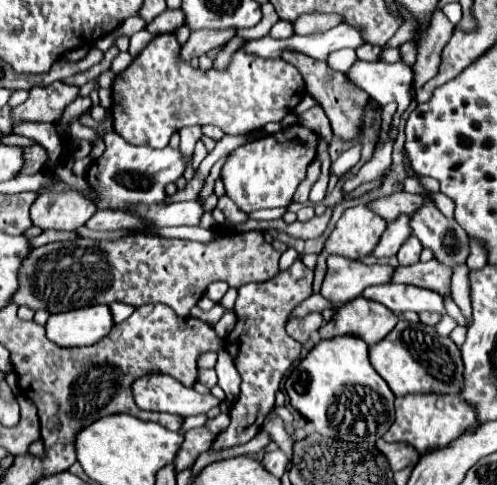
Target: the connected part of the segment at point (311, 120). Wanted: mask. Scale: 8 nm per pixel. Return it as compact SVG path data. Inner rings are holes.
M315 106L315 110L307 110L305 114L301 114L299 116L299 122L303 126L307 126L309 130L323 134L327 138L327 142L331 140L331 126L329 126L329 122L327 122L325 112L323 112L321 106Z

